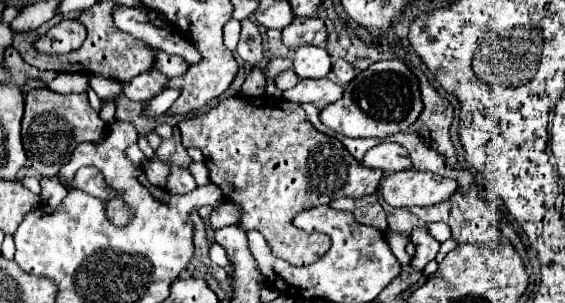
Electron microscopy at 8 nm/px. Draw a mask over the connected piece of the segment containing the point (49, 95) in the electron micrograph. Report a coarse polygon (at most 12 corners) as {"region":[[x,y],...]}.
{"region":[[31,90],[21,138],[31,166],[57,176],[107,128],[87,94]]}

